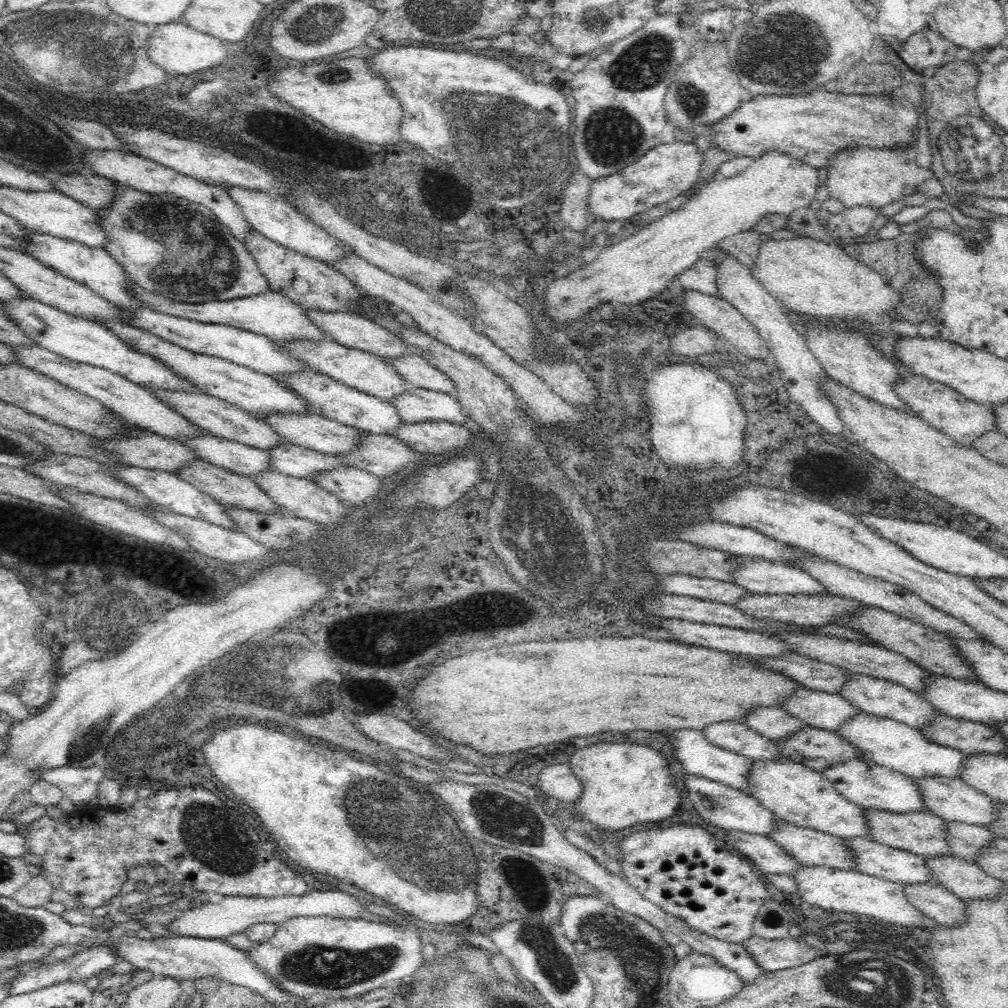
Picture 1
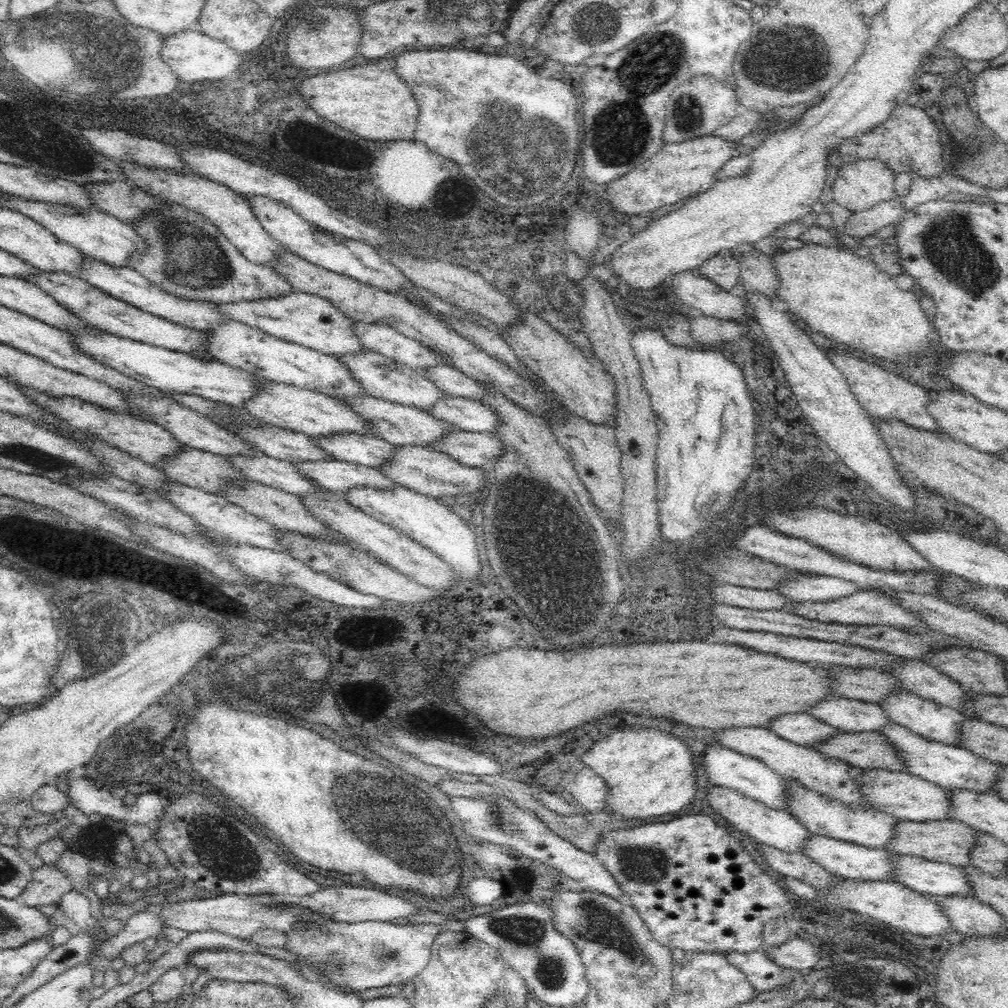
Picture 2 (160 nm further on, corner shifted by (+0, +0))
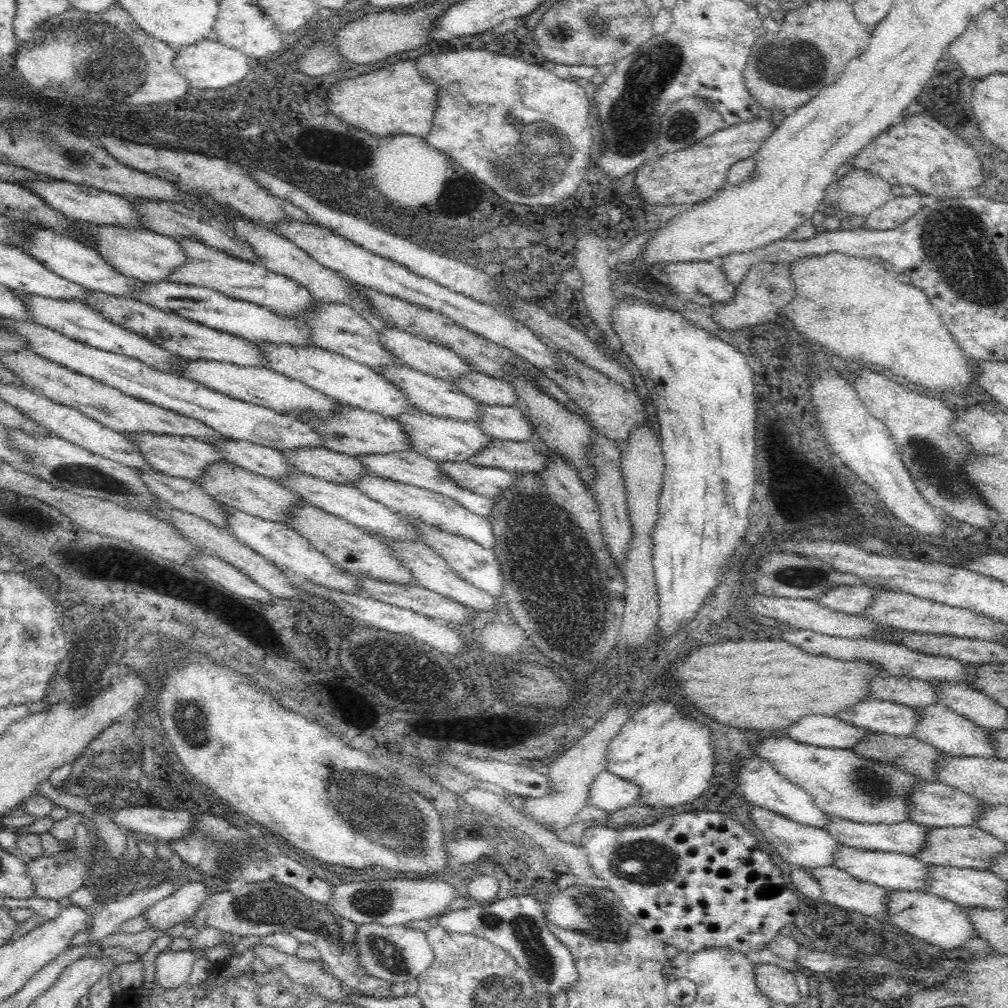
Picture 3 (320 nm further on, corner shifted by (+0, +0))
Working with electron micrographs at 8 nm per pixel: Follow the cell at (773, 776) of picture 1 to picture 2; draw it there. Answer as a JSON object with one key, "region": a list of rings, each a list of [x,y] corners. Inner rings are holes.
{"region":[[[788,780],[788,789],[791,790],[791,793],[788,794],[788,801],[790,801],[790,813],[792,813],[792,815],[796,817],[812,835],[827,836],[835,838],[839,841],[852,842],[854,844],[873,849],[884,849],[887,848],[887,844],[893,837],[896,823],[900,822],[897,818],[881,811],[851,810],[850,808],[843,806],[838,800],[821,796],[818,792],[813,792],[813,790],[808,790],[802,787],[800,783],[794,780]]]}

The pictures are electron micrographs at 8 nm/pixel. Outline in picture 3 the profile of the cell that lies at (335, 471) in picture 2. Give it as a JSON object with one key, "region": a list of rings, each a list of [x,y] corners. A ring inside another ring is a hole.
{"region":[[[366,473],[355,486],[370,498],[385,504],[390,510],[399,512],[402,516],[418,519],[420,522],[428,523],[434,527],[446,531],[452,535],[458,535],[476,543],[480,546],[494,551],[496,546],[496,537],[492,532],[492,525],[486,517],[474,514],[466,508],[456,503],[454,499],[432,491],[424,490],[412,485],[406,485],[393,480],[377,477],[376,475]]]}

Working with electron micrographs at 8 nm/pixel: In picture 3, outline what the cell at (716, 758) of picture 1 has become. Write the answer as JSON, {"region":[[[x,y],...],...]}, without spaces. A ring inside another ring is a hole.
{"region":[[[759,756],[746,758],[742,762],[742,766],[738,768],[738,776],[735,778],[735,781],[738,791],[744,795],[746,801],[752,806],[770,810],[794,822],[814,826],[819,829],[825,829],[827,822],[832,818],[830,814],[824,813],[822,809],[814,805],[814,800],[806,790],[792,784],[790,780],[780,775],[768,760]]]}

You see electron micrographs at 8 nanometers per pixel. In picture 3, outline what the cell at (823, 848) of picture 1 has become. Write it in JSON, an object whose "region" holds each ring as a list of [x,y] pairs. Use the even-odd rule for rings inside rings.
{"region":[[[842,845],[835,854],[834,866],[846,870],[848,874],[862,882],[870,882],[883,887],[888,891],[894,890],[918,890],[926,891],[926,882],[930,876],[929,865],[915,856],[893,852],[878,852],[872,850],[860,850]]]}

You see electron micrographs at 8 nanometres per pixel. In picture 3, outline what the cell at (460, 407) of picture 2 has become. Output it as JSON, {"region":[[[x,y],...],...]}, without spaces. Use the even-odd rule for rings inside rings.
{"region":[[[516,405],[488,406],[482,408],[482,431],[501,441],[526,442],[536,433],[532,423]]]}

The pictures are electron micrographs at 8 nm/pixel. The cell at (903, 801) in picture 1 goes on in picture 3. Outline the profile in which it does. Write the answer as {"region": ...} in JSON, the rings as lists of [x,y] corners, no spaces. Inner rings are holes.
{"region":[[[938,780],[934,782],[920,781],[913,790],[912,796],[908,798],[908,803],[912,807],[909,820],[930,828],[976,826],[975,822],[982,817],[989,805],[981,799],[973,798]]]}

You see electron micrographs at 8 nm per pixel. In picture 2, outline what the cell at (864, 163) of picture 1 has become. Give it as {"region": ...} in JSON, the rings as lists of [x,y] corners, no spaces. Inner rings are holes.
{"region":[[[859,160],[837,169],[833,183],[833,200],[852,213],[868,210],[878,203],[892,200],[898,196],[894,193],[895,174],[892,169],[878,160]]]}

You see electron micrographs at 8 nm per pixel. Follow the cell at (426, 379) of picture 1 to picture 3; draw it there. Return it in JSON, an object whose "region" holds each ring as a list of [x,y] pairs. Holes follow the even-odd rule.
{"region":[[[472,371],[453,380],[453,383],[463,390],[464,394],[484,405],[514,406],[518,400],[518,395],[511,382],[489,374]]]}

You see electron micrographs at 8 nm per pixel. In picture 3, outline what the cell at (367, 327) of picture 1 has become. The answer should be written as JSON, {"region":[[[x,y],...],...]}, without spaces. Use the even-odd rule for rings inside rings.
{"region":[[[397,327],[382,330],[380,341],[402,365],[442,380],[453,382],[475,371],[452,349],[433,344]]]}

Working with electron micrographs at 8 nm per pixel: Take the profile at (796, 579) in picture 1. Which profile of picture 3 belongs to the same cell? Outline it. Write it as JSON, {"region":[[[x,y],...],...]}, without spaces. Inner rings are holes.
{"region":[[[846,585],[829,588],[818,601],[832,610],[862,615],[873,603],[874,597],[875,591],[868,587]]]}

